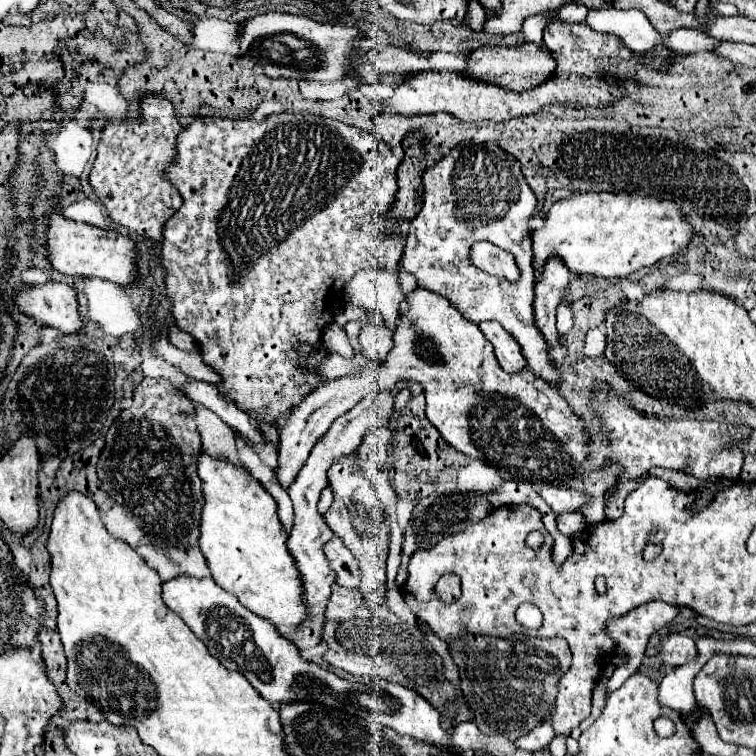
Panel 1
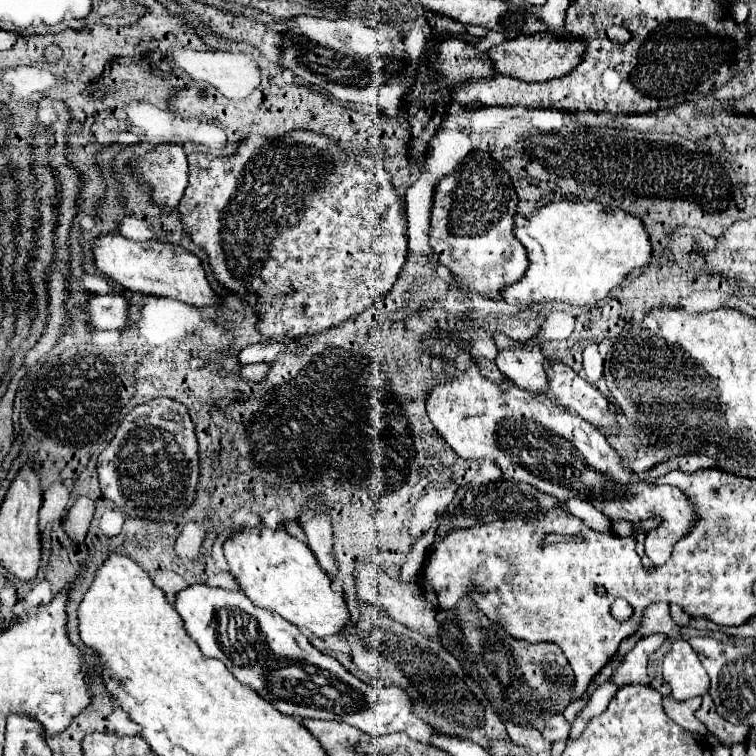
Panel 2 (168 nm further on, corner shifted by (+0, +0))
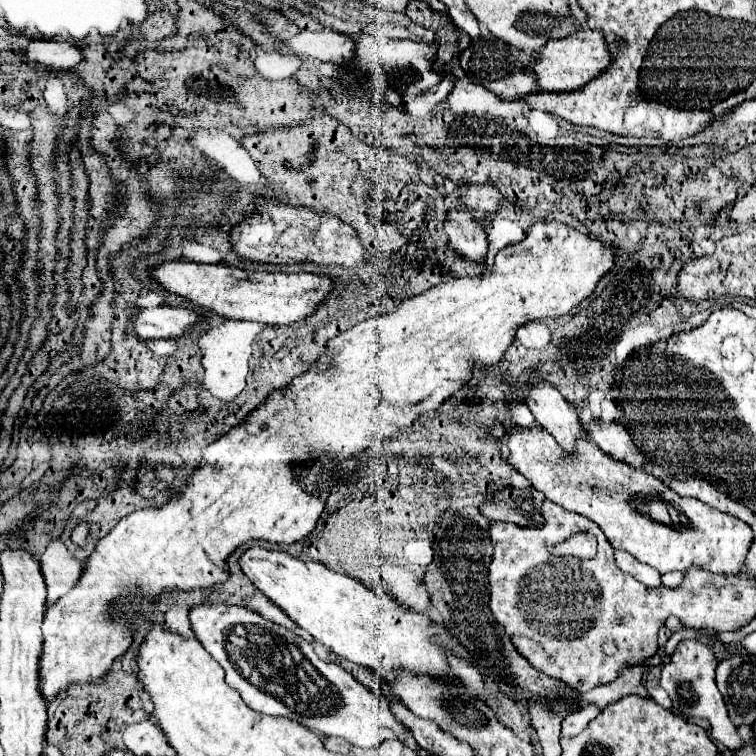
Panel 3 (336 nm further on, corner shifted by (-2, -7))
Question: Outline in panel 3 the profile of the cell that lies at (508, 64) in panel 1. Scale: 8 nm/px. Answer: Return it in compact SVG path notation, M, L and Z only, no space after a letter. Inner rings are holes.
M582 27L576 35L548 41L544 49L538 53L538 63L534 67L538 75L538 85L544 91L554 91L554 93L566 93L584 87L588 81L598 77L602 71L606 71L612 63L612 55L606 45L606 37L598 29L588 29Z

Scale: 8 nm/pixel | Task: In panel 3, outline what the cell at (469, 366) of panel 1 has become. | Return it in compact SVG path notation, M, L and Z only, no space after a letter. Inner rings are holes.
M510 427L510 431L506 431L502 437L498 437L494 433L492 441L510 447L508 463L512 463L512 467L516 467L528 481L532 481L532 487L542 491L548 501L558 503L566 511L574 511L574 513L588 517L604 531L606 539L610 541L610 545L614 549L628 551L640 563L646 563L646 565L658 569L662 575L668 571L684 573L690 567L700 567L704 571L718 573L718 575L738 575L740 573L746 553L752 545L752 529L744 521L740 521L728 513L720 512L696 499L678 497L670 487L666 487L652 473L646 473L642 469L628 469L628 465L608 457L592 441L578 441L576 457L564 455L562 449L556 445L556 441L552 441L552 437L548 437L548 433L544 433L544 429L540 429L540 427L532 427L532 429L512 429ZM652 501L670 503L677 510L675 516L670 516L672 525L658 523L646 513L646 505ZM683 517L687 518L688 525L682 523Z

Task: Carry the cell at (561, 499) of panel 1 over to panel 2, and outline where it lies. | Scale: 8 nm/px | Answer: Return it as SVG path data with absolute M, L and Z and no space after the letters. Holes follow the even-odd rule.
M568 498L564 502L568 512L572 516L578 516L586 526L598 530L598 532L612 532L612 522L608 516L604 516L600 510L596 510L590 502L580 500L580 498Z

